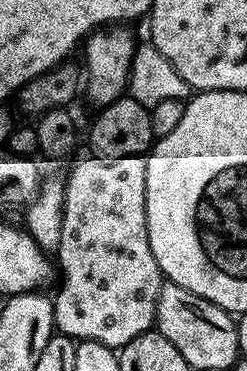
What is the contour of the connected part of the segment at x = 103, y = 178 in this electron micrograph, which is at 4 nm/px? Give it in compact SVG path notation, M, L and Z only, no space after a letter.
M88 154L85 160L80 160L72 168L72 173L66 176L64 188L64 213L62 214L62 242L58 253L58 276L61 276L60 289L54 292L54 307L56 309L55 331L61 336L70 336L79 342L102 342L102 346L117 350L126 347L134 338L143 332L153 331L158 310L158 294L166 282L158 262L154 258L154 250L150 250L150 238L146 226L146 159L143 155L123 156L113 160L105 160L95 154Z

